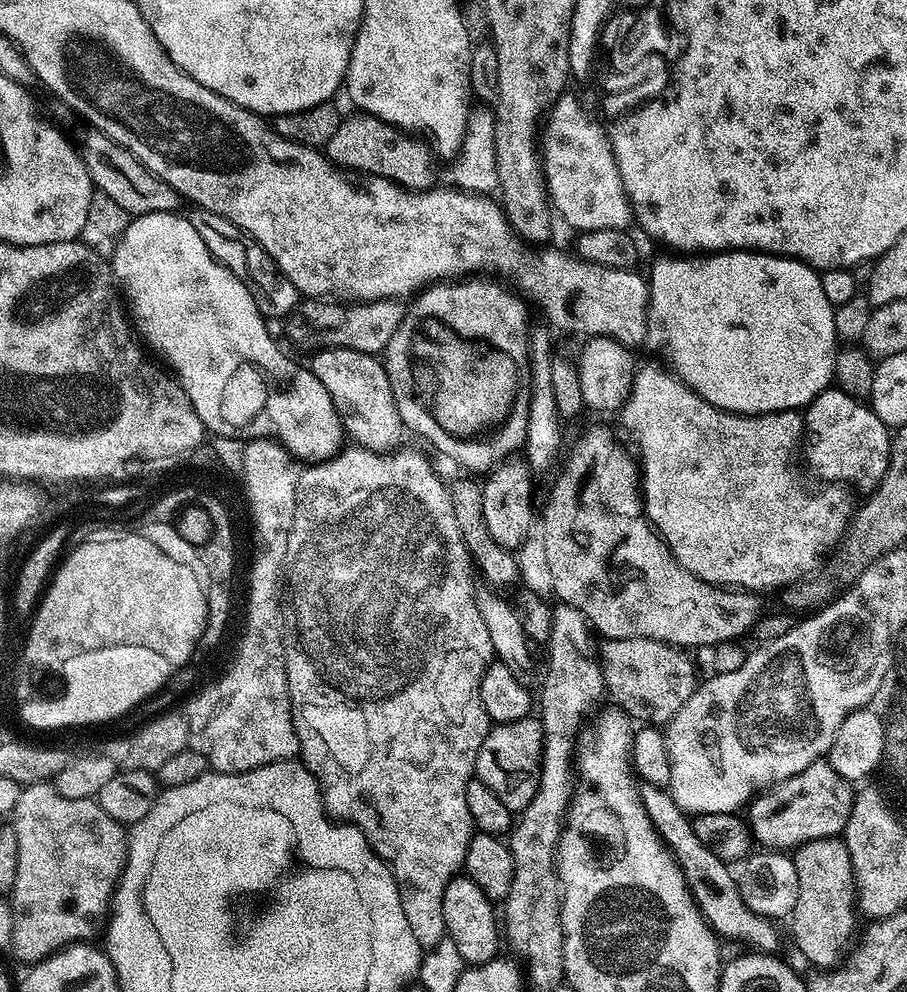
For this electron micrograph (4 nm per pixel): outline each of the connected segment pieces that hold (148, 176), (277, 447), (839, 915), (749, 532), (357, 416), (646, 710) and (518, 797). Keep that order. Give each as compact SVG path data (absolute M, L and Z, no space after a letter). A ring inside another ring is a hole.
M76 118L73 121L70 136L90 174L92 187L97 193L113 199L132 218L145 216L151 212L181 211L182 197L178 194L178 190L174 190L174 186L162 182L162 178L158 178L142 161L134 158L130 150L126 150L121 144L102 134L102 130L98 130L87 120Z
M271 438L247 441L245 445L242 470L246 488L244 500L254 508L260 544L286 546L286 532L292 516L294 485L300 481L301 465L292 453Z
M826 836L805 841L791 853L791 857L794 870L798 870L798 902L794 902L790 917L792 936L796 939L797 950L810 963L818 964L816 966L824 970L841 959L848 939L850 942L857 931L856 888L850 854L840 836Z
M659 363L648 364L635 369L632 389L629 398L623 404L619 413L620 420L628 432L636 432L636 444L640 447L638 460L642 465L642 499L644 511L653 528L668 544L668 549L674 554L676 561L690 574L708 584L735 586L741 590L760 590L760 587L783 589L785 586L797 583L820 567L822 561L840 543L854 515L854 504L848 501L849 489L844 486L824 486L821 492L803 492L792 477L792 468L788 463L792 460L792 447L797 447L804 431L804 417L799 411L760 412L757 416L744 416L741 412L727 412L724 408L715 408L706 402L694 390L690 390L683 380L677 378L667 367Z
M325 348L311 357L310 367L313 374L326 386L330 398L336 404L340 421L344 423L344 431L352 436L361 448L368 448L371 452L391 453L401 447L400 439L406 436L406 429L402 418L398 414L398 406L394 402L392 387L383 363L376 356L367 356L365 352L355 352L345 348Z
M650 638L601 639L598 657L611 703L644 726L667 726L696 693L696 668L687 651ZM640 720L640 721L639 721Z
M529 714L518 722L492 724L478 750L475 779L482 781L513 814L524 811L540 785L540 759L544 753L544 731L539 719Z

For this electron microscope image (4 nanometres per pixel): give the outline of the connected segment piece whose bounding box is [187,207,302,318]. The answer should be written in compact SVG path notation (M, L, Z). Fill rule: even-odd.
M193 207L191 211L187 213L187 218L194 230L198 230L198 238L206 242L206 250L210 250L212 257L219 264L225 264L246 286L246 290L250 290L250 298L254 298L254 306L258 306L260 315L265 318L291 316L302 299L302 293L296 289L294 282L290 282L290 278L286 278L286 274L273 262L270 254L266 254L264 247L250 234L246 234L246 230L234 226L230 218L222 218L205 208Z

